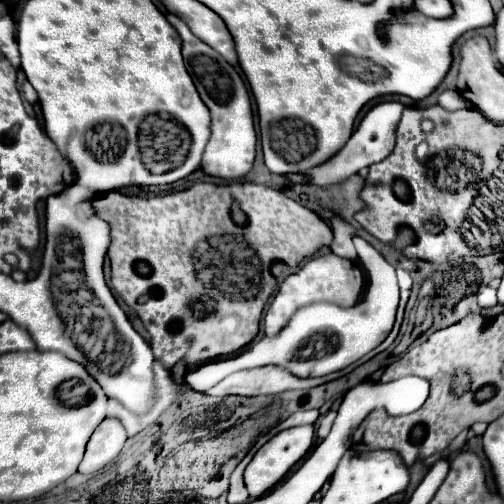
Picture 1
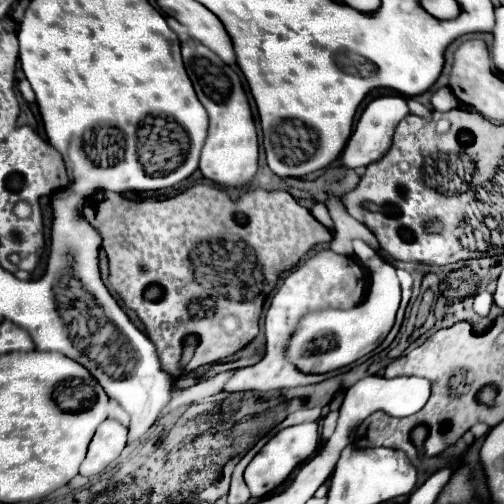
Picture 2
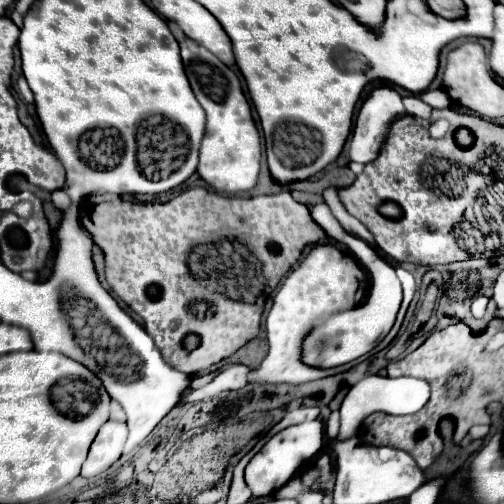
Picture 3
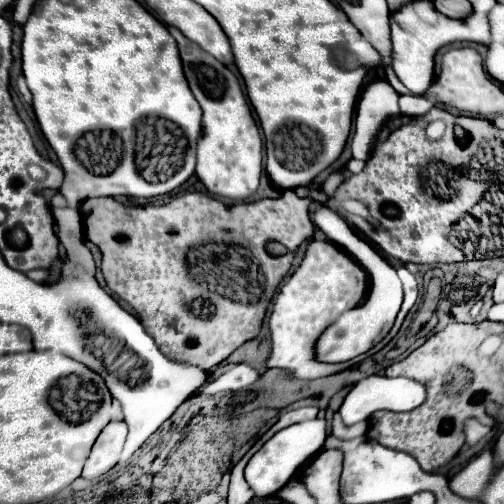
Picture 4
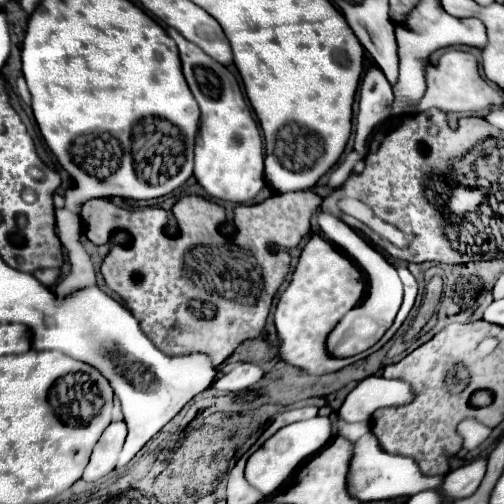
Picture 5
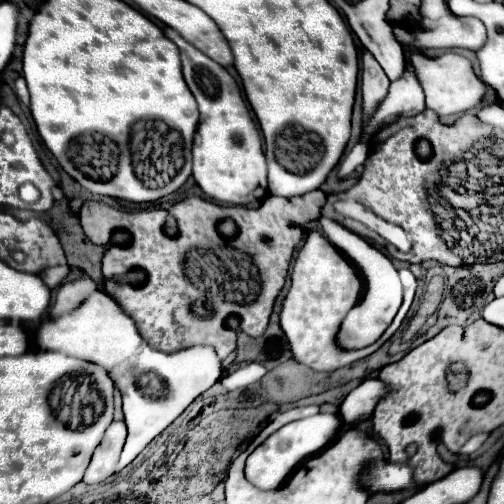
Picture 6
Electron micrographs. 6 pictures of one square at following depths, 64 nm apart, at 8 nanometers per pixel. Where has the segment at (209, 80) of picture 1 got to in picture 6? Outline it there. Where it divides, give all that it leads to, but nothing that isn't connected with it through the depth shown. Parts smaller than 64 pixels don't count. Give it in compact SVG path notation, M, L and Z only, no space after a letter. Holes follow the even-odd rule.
M164 28L164 34L180 48L184 80L200 106L200 124L192 146L192 176L196 184L210 200L220 204L246 206L262 200L268 194L266 156L262 152L260 134L250 118L236 80L226 72L226 68L188 44L176 30Z

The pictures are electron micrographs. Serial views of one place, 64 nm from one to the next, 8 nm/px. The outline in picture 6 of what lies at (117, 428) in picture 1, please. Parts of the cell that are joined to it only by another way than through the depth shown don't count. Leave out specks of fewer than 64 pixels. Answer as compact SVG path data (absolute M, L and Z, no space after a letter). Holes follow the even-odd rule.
M112 422L84 474L86 484L102 484L106 478L110 478L116 472L116 464L118 464L124 442L126 442L126 424Z

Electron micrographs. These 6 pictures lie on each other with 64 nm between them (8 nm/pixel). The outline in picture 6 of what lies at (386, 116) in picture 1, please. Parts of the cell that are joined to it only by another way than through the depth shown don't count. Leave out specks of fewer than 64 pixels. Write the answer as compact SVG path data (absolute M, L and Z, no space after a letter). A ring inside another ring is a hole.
M362 48L362 94L364 94L364 120L374 112L378 102L388 94L390 80L370 54L370 50Z

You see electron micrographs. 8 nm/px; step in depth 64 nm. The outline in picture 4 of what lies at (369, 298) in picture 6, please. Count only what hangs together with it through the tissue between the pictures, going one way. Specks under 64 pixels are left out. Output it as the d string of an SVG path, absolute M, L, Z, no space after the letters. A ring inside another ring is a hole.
M326 206L318 208L314 214L314 222L328 236L328 240L342 246L370 274L370 280L372 280L372 288L370 288L370 294L368 294L364 306L356 306L356 308L344 312L332 326L328 326L324 330L324 334L320 336L320 340L316 344L318 360L346 362L346 360L352 360L352 358L368 352L376 342L380 342L390 332L390 328L396 320L396 314L400 310L400 304L402 304L402 282L400 282L396 270L368 242L358 238L356 232L332 210L328 210Z

